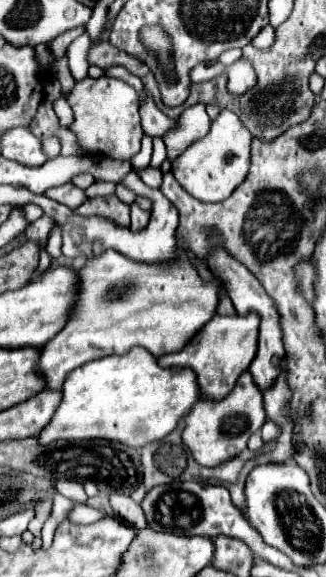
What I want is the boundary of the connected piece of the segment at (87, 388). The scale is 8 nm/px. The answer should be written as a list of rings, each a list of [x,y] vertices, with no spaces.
[[[143,347],[125,355],[109,355],[81,365],[63,385],[63,401],[39,439],[49,445],[57,439],[107,439],[127,447],[143,447],[167,437],[185,413],[201,399],[197,375],[189,367],[159,367]]]

